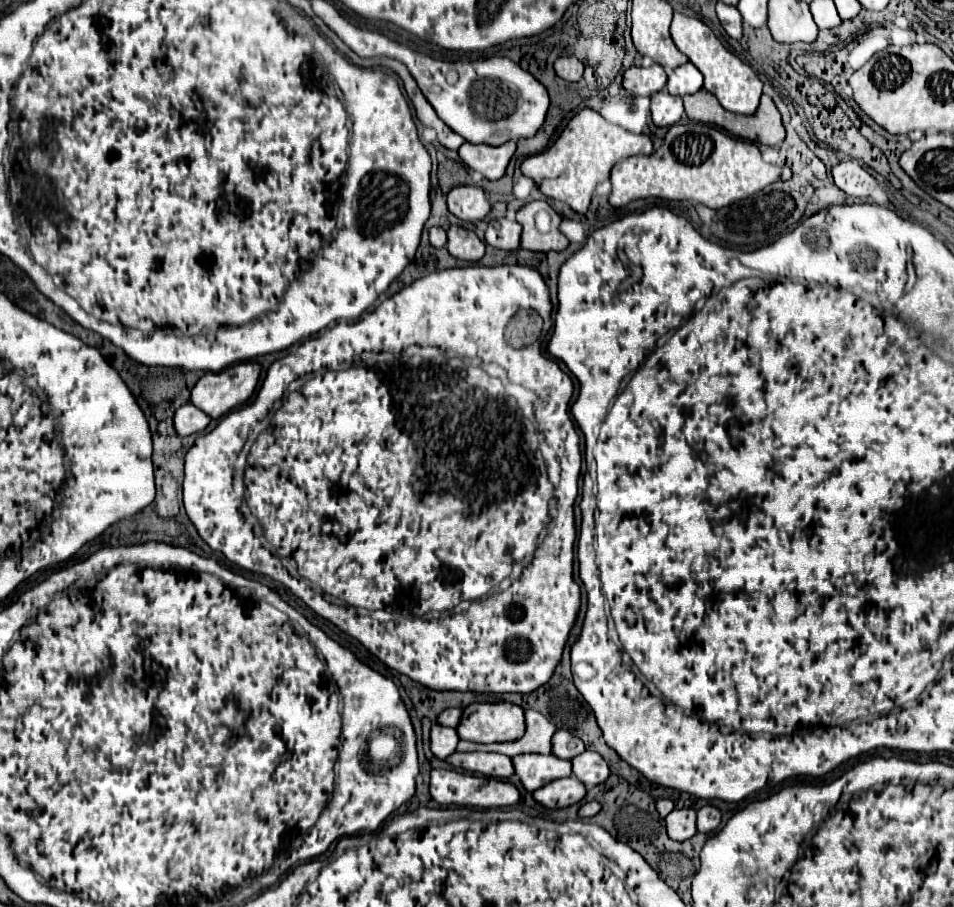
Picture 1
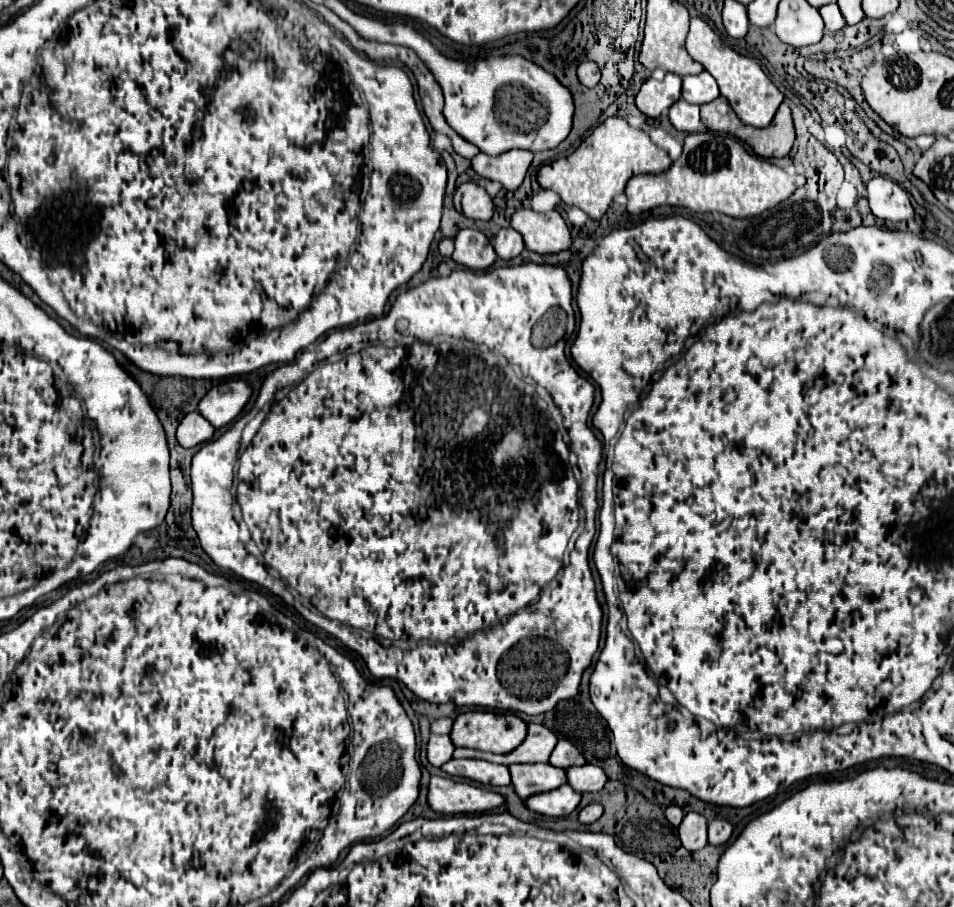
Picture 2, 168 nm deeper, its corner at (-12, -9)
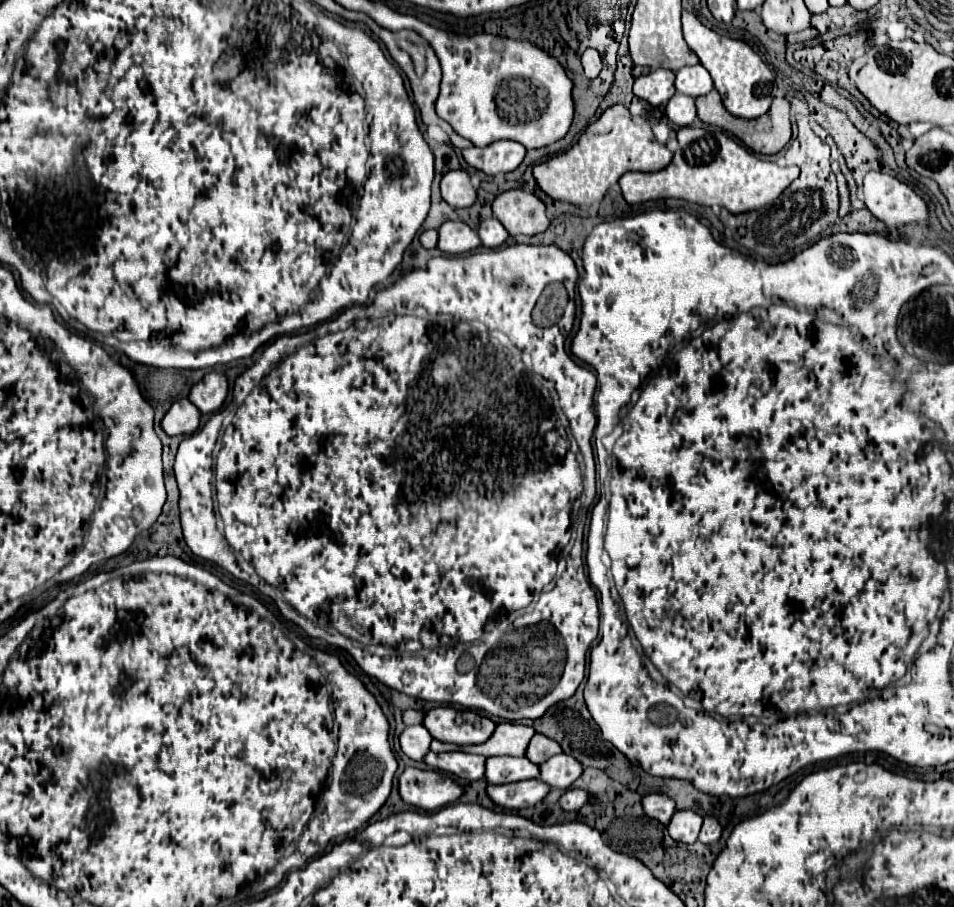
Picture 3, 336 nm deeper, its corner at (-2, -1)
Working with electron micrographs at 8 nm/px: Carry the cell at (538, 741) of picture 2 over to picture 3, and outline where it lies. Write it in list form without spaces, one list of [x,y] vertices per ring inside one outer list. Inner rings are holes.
[[[500,722],[494,728],[494,734],[478,746],[466,746],[464,752],[470,754],[482,754],[482,756],[524,756],[530,738],[534,736],[534,728],[512,724],[512,722]]]

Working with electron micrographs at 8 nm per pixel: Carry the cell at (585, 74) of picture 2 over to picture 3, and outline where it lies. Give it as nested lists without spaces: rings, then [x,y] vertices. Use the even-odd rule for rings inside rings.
[[[588,48],[584,54],[582,54],[582,66],[584,66],[584,74],[588,78],[596,78],[602,70],[602,58],[598,54],[598,50],[594,48]]]

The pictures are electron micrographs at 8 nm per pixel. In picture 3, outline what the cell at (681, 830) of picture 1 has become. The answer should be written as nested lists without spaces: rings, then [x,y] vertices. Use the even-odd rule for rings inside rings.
[[[678,810],[668,824],[668,832],[676,842],[694,844],[698,840],[700,826],[702,826],[700,814],[696,814],[694,810]]]

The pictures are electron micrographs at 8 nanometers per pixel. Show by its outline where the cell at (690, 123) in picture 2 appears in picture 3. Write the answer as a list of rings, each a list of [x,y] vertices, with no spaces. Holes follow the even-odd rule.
[[[674,94],[666,104],[666,116],[676,126],[690,126],[696,120],[694,98],[684,96],[684,94]]]

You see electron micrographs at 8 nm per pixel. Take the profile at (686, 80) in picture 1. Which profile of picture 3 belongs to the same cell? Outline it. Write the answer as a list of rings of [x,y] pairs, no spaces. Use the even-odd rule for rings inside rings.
[[[702,64],[696,66],[684,66],[678,74],[676,74],[676,90],[686,94],[686,96],[704,96],[714,88],[712,78],[708,74],[708,70]]]

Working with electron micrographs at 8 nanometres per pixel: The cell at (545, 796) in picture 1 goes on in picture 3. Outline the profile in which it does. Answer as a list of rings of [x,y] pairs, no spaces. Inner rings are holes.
[[[522,780],[522,782],[512,782],[512,784],[498,784],[486,786],[488,798],[508,810],[514,808],[528,808],[540,802],[548,794],[548,786],[542,784],[540,780]]]

